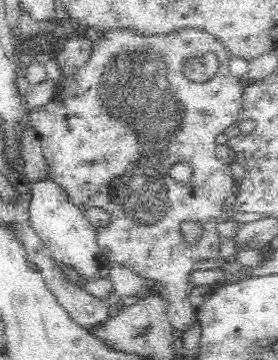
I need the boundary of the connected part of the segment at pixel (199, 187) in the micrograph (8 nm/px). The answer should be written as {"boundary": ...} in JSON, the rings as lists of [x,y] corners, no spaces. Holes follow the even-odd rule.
{"boundary":[[[42,25],[36,34],[42,37],[44,45],[50,45],[51,41],[52,57],[44,66],[48,81],[54,84],[55,93],[46,106],[29,111],[30,122],[41,138],[49,177],[66,189],[76,206],[102,207],[110,212],[110,225],[97,231],[97,247],[101,256],[108,263],[117,262],[129,267],[145,280],[160,283],[167,290],[167,316],[171,325],[184,332],[193,323],[194,313],[194,305],[189,298],[189,277],[199,261],[219,258],[221,237],[216,230],[216,217],[221,214],[226,198],[234,192],[232,167],[218,160],[215,154],[215,138],[233,125],[243,101],[238,78],[228,71],[228,62],[232,58],[229,49],[215,35],[188,25],[167,30],[166,35],[146,36],[127,28],[116,28],[93,41],[91,56],[83,65],[66,72],[57,60],[58,48],[49,33],[50,27]],[[206,54],[214,54],[219,61],[213,80],[214,85],[218,83],[222,89],[208,89],[212,80],[199,84],[184,72],[186,64],[202,59]],[[232,87],[238,89],[234,93],[236,101],[224,101],[226,95],[232,97]],[[172,165],[188,167],[190,178],[181,182],[174,180],[170,171],[174,169]],[[182,222],[198,224],[199,235],[194,242],[186,242],[181,230]]]}

